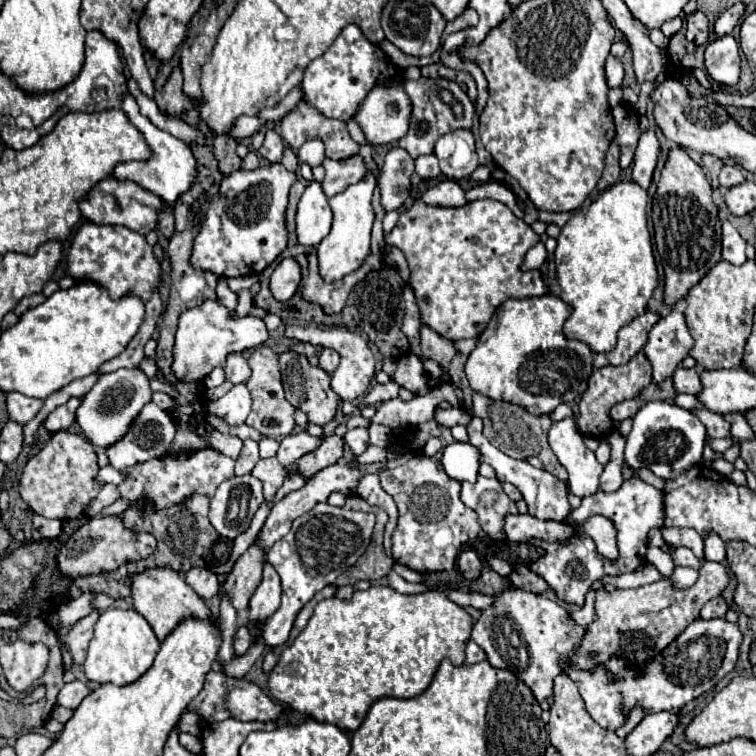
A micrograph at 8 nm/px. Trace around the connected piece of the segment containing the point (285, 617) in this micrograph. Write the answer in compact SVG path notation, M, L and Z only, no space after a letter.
M317 503L309 513L293 521L291 531L267 551L267 561L279 573L283 587L281 607L273 617L267 619L263 627L263 641L269 647L283 645L289 639L289 631L301 607L311 601L317 591L327 585L333 585L343 571L357 563L357 559L367 551L371 543L373 527L373 513L349 511L343 507L331 507L327 503Z

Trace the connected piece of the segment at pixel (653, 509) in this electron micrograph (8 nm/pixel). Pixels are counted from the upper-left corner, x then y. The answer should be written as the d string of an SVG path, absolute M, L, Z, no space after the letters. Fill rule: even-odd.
M631 477L627 479L619 491L615 493L603 493L597 491L591 497L583 499L583 505L579 509L573 509L569 513L569 517L565 517L561 523L571 525L571 527L579 527L583 525L587 519L591 519L593 515L603 515L607 519L611 519L613 527L617 529L617 545L619 545L619 567L617 563L609 561L611 567L611 575L619 575L619 573L627 573L627 565L633 565L637 561L637 565L645 563L645 549L647 549L647 533L651 527L663 527L663 519L665 519L665 507L663 507L663 491L655 489L653 485L645 483L639 477Z

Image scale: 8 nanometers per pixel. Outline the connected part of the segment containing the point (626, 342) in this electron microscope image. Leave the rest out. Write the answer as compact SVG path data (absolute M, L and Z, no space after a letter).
M643 313L639 317L635 317L629 325L625 325L619 331L617 337L617 347L609 353L595 353L593 357L593 365L595 369L605 367L605 365L625 365L633 355L637 355L645 343L647 343L647 335L651 331L651 327L659 321L659 315L655 313Z

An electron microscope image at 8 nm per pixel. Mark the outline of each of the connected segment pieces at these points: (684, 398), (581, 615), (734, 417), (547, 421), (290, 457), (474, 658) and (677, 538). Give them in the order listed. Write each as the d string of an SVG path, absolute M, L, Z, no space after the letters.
M677 395L675 403L679 407L683 407L683 409L691 409L691 411L695 411L695 409L707 409L695 395Z
M589 589L589 595L585 597L585 605L583 605L581 609L577 609L577 611L571 613L571 619L573 619L577 625L581 625L581 627L587 627L587 625L593 621L593 617L595 617L593 597L595 597L595 591Z
M725 413L723 419L731 425L729 431L731 431L731 437L733 437L735 441L751 439L751 437L753 437L753 431L751 431L751 427L745 423L745 417L743 417L743 415L739 415L739 413Z
M455 353L451 365L449 365L449 377L451 377L451 383L461 387L464 393L463 405L465 408L470 409L473 415L481 417L483 419L483 435L499 449L503 451L505 455L509 457L515 457L515 459L529 459L529 457L537 457L543 467L553 473L557 479L565 481L565 467L561 467L561 463L557 463L557 457L553 455L549 443L547 443L547 431L551 427L551 417L549 415L529 415L529 411L525 411L525 407L521 405L515 405L515 403L505 403L505 401L495 401L495 399L489 399L477 391L473 391L470 394L469 381L465 379L465 355L463 353Z
M293 431L287 437L281 439L279 451L277 451L277 461L287 467L293 461L301 459L303 455L311 453L317 445L321 443L319 437L311 437L307 431Z
M473 639L467 643L467 649L465 649L465 663L469 665L469 663L479 663L479 661L483 661L483 659L487 659L485 657L485 651L477 645L477 643L473 643Z
M663 527L663 539L673 545L673 547L687 547L691 549L699 559L705 559L705 553L703 553L703 537L697 535L697 531L693 529L667 529Z

